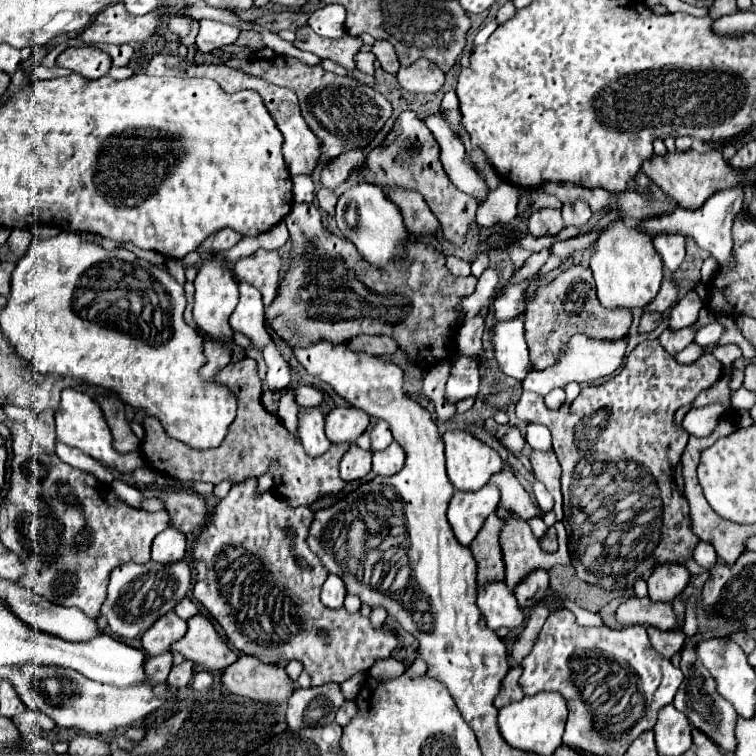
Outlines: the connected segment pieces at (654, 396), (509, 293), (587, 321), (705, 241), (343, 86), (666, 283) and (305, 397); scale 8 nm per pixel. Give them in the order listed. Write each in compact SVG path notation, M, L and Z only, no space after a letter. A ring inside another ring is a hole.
M645 340L631 350L625 358L625 368L617 376L605 384L583 388L573 404L549 410L543 398L531 392L525 392L517 400L519 420L545 424L553 434L553 450L563 468L563 524L569 536L571 564L579 580L597 584L605 590L621 590L635 586L637 580L647 580L657 566L685 564L693 554L699 538L691 532L689 502L673 484L673 466L679 462L689 434L675 426L673 414L683 404L691 404L701 390L713 386L721 378L721 370L723 364L713 354L703 354L691 364L681 364L675 356L667 354L657 340ZM583 458L593 462L591 470L587 470L589 474L581 468ZM597 462L641 462L641 466L597 466Z
M525 280L523 284L517 286L509 286L507 290L494 300L494 312L497 320L507 320L517 316L517 312L521 312L523 308L523 292L525 286L529 284L529 280Z
M571 266L565 274L559 274L549 286L537 290L527 306L525 338L529 344L529 358L535 370L545 370L557 364L561 350L569 344L571 336L587 334L597 340L621 340L629 336L631 312L629 310L605 310L595 294L593 274L589 268Z
M731 188L731 190L721 190L717 194L713 194L699 210L685 210L685 208L677 208L671 214L661 214L661 216L651 216L641 220L637 226L649 234L649 236L657 236L657 234L665 234L665 232L679 232L683 236L693 236L693 240L709 250L717 262L721 266L731 264L731 222L737 216L737 212L743 208L743 190L741 188Z
M275 56L273 60L239 60L231 58L229 68L239 68L251 76L265 78L271 84L289 88L297 94L301 104L301 114L311 128L311 132L321 140L319 166L325 166L331 158L357 146L367 146L375 134L383 128L385 120L391 116L391 104L383 94L371 86L359 84L355 78L337 76L323 70L319 64L309 66L291 56Z
M665 278L661 284L661 290L657 294L657 298L645 308L645 310L657 310L657 312L665 312L673 306L673 302L679 296L679 282L675 282L673 278Z
M297 386L297 404L303 404L303 406L319 406L323 404L323 392L313 388L313 386Z

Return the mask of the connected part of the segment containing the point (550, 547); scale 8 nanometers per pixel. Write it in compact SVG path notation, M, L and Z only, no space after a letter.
M549 528L547 534L539 540L541 548L547 550L547 552L555 552L557 550L557 534L555 534L555 528Z

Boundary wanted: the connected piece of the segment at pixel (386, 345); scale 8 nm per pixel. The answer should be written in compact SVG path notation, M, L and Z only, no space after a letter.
M357 336L347 340L345 346L353 352L367 352L373 356L393 354L397 350L397 342L389 336Z

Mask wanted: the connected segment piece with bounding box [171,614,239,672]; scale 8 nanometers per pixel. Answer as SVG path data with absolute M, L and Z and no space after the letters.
M205 614L193 616L187 624L189 630L171 646L173 652L181 652L187 660L203 666L207 672L225 670L239 658L235 650L217 634L213 622Z

